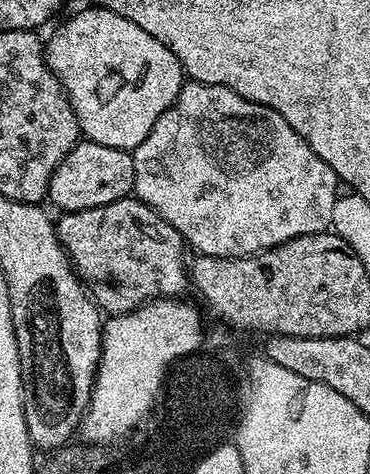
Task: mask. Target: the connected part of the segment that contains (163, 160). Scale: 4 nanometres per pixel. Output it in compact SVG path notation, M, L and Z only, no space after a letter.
M185 80L184 86L180 88L180 94L176 96L176 102L154 123L150 135L138 143L138 147L131 150L134 159L134 183L132 184L134 196L144 204L151 212L155 213L165 225L174 227L189 246L196 248L197 254L206 257L250 257L263 253L266 249L273 249L275 245L286 243L295 237L310 235L311 233L323 233L331 223L331 211L338 196L338 178L336 172L328 166L319 155L270 107L262 103L254 103L238 91L230 91L225 85L207 85L201 81Z

